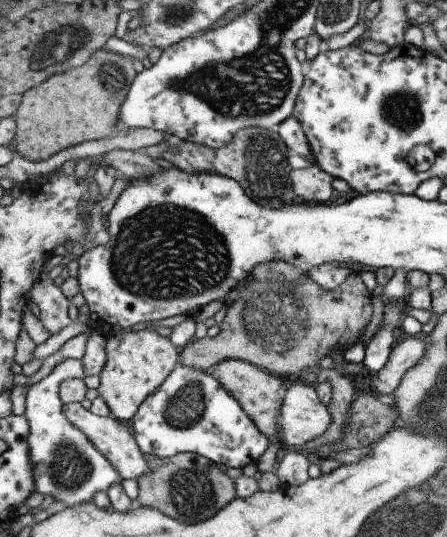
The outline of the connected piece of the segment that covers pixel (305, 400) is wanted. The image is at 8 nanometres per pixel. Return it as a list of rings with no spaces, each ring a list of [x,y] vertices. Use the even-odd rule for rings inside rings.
[[[300,379],[296,381],[284,380],[284,394],[279,406],[279,440],[283,448],[299,447],[306,441],[320,436],[330,423],[330,415],[327,413],[326,405],[323,405],[314,390],[314,384],[307,384]]]

